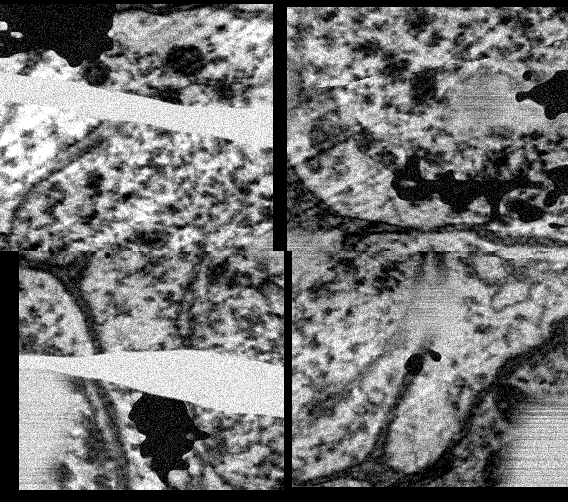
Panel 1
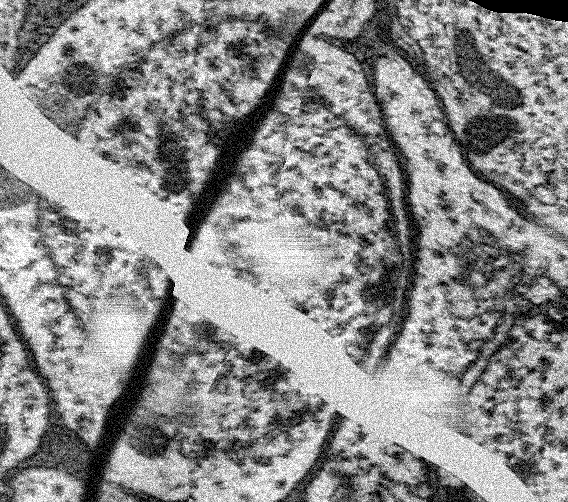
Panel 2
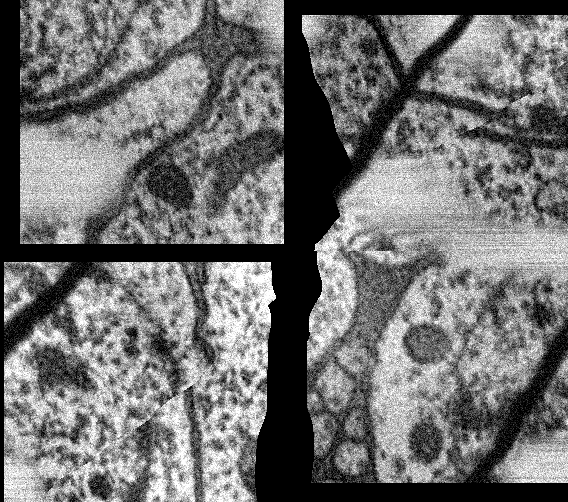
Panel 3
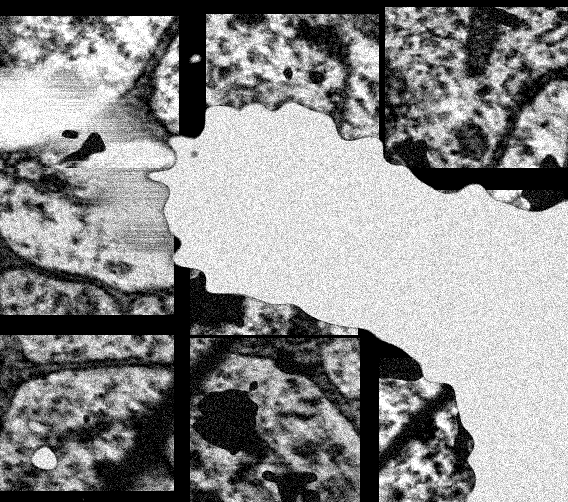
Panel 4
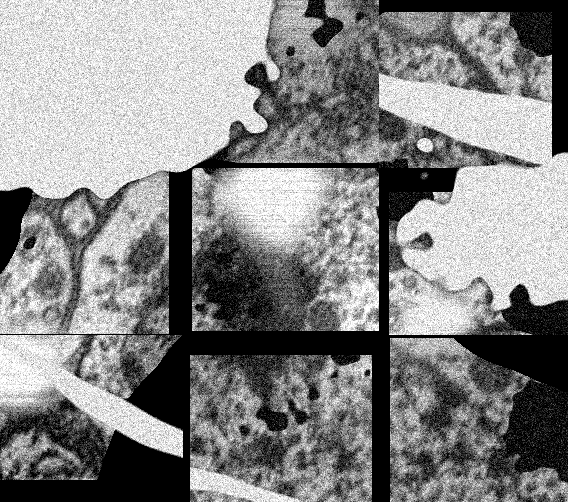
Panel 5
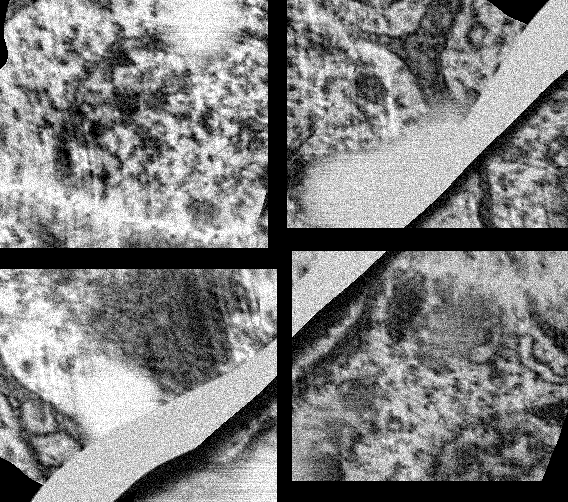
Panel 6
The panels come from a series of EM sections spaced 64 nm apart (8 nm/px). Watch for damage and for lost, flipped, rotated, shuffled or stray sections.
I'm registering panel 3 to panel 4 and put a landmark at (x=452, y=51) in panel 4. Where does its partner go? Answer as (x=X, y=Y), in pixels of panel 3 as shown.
(x=253, y=181)

